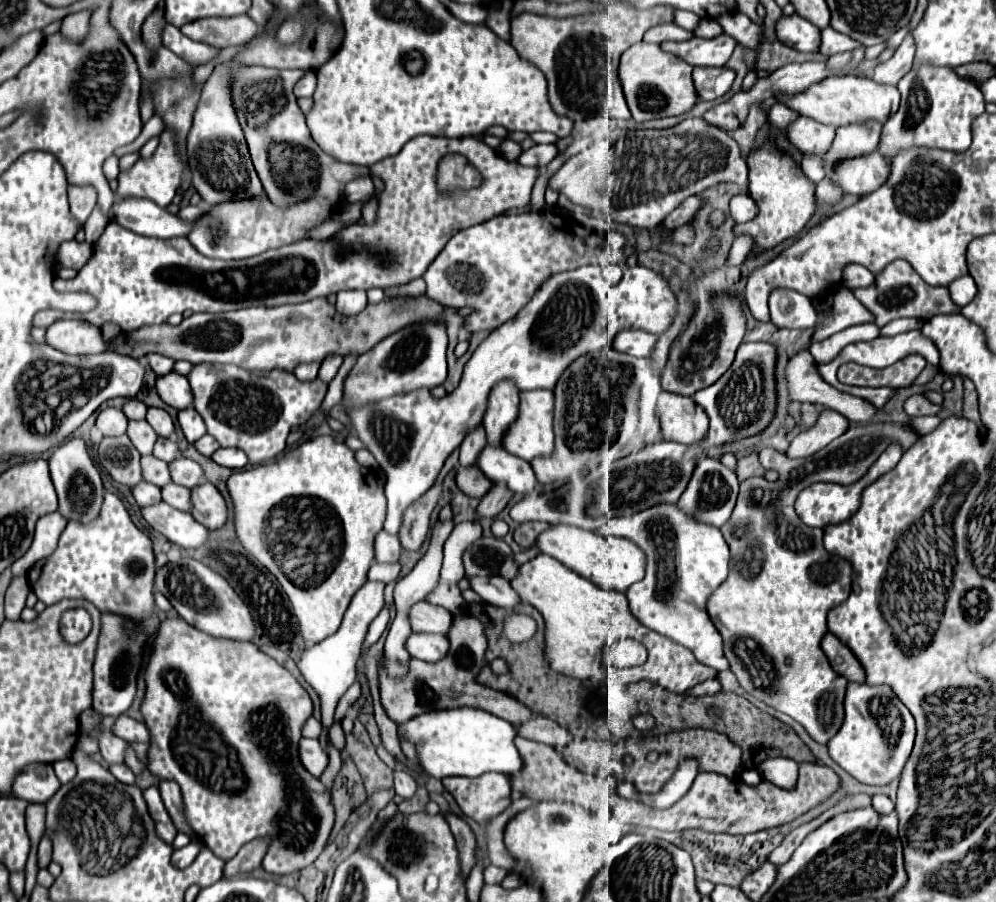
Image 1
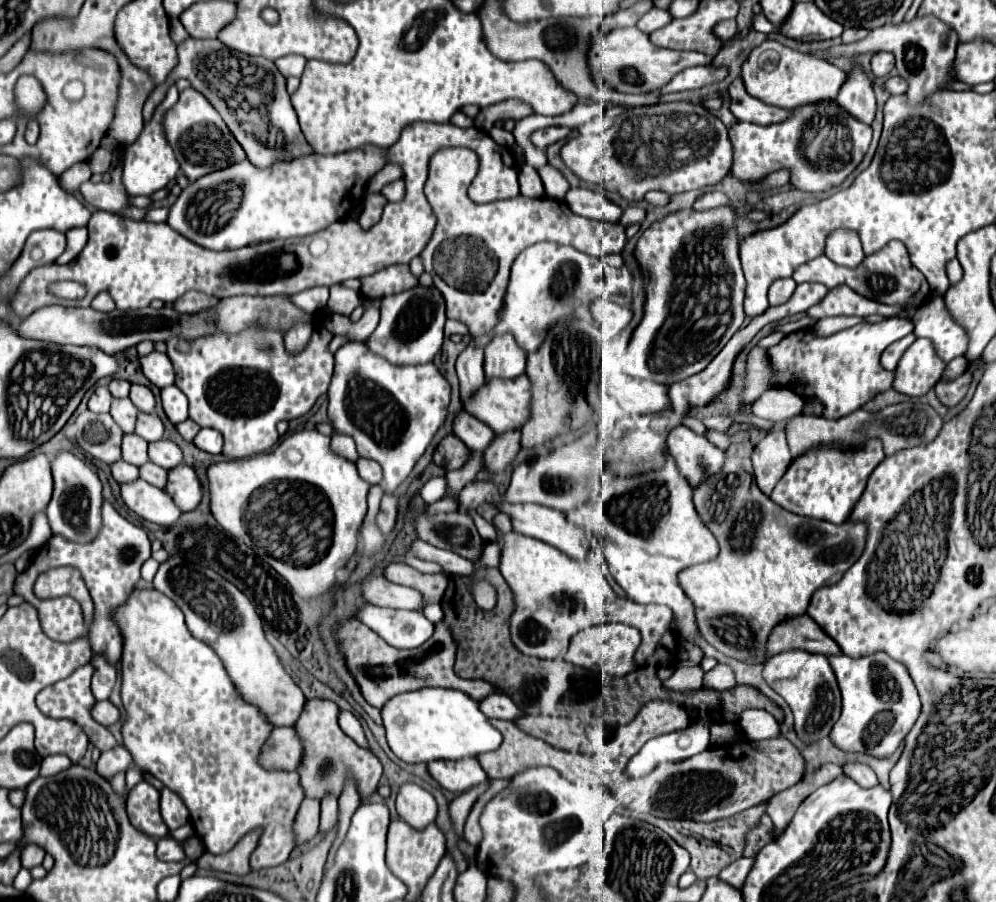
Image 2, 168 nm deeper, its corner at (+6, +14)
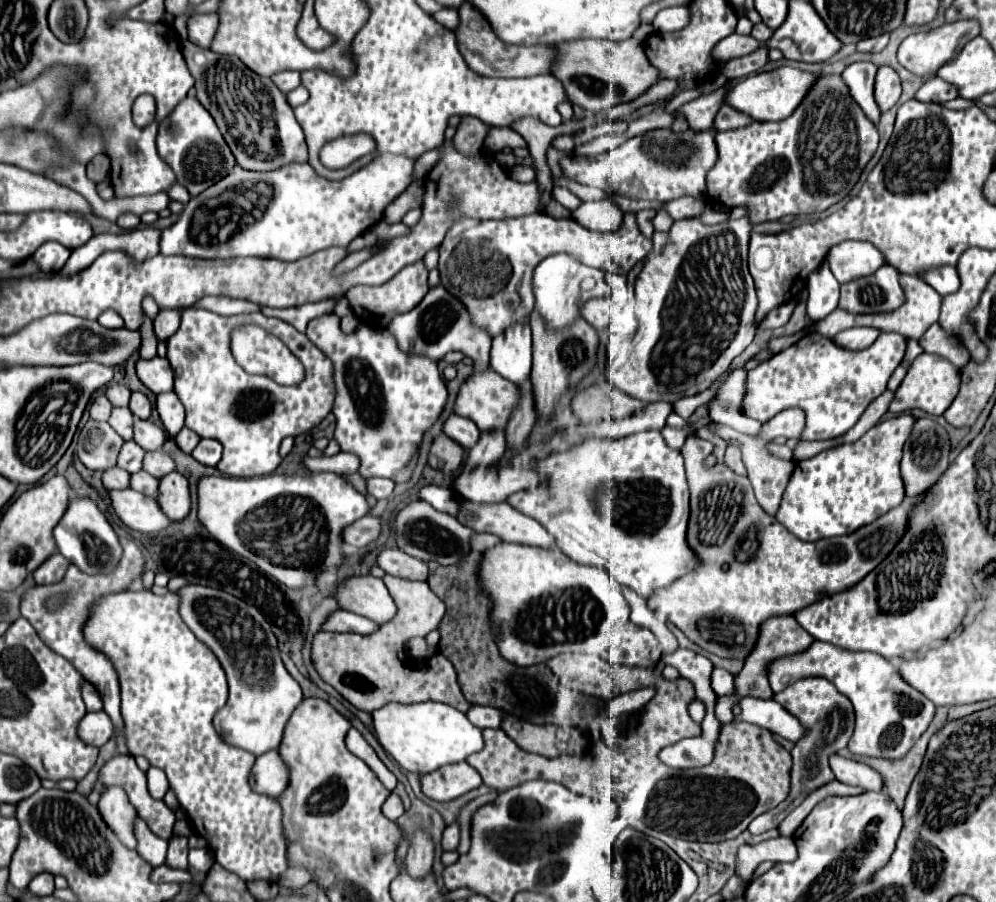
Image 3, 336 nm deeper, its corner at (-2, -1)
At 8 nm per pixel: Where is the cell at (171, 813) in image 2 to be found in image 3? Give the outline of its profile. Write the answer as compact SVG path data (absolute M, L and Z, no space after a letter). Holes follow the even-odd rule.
M172 837L168 843L168 857L166 857L168 867L176 869L188 869L188 839L186 837Z

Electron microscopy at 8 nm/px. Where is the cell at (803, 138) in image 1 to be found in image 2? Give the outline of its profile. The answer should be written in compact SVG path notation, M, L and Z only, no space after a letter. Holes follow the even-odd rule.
M736 78L730 84L728 94L732 98L730 110L740 122L752 122L758 126L772 126L772 124L780 124L792 116L792 110L776 110L774 106L768 106L756 98L748 96L748 92L744 90L742 78Z

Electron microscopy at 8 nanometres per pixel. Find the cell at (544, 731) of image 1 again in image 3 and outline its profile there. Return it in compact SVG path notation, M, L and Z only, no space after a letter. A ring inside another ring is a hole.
M472 705L466 715L468 715L468 719L470 719L476 727L480 727L480 729L486 729L486 727L496 729L496 727L500 727L500 723L502 723L502 711L498 711L496 707Z

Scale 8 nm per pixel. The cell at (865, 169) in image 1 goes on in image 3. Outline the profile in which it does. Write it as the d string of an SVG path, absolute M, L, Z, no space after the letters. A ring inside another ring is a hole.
M826 73L818 75L800 107L796 107L788 119L776 123L752 121L740 129L720 131L714 139L718 147L718 161L706 175L708 201L720 203L726 209L744 207L752 225L778 221L784 215L826 211L830 205L848 195L878 147L876 125L864 115L860 107L856 107L856 101L852 99L842 75Z

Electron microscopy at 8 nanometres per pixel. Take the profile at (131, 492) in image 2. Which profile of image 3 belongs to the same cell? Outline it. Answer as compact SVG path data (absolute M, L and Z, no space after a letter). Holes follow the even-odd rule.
M120 489L120 491L108 491L110 505L120 517L120 521L140 533L154 533L160 529L166 529L170 525L170 519L160 511L156 499L148 495L140 495L138 491Z

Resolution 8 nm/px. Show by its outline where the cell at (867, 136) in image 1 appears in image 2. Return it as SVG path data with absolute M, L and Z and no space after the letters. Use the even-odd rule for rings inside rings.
M854 68L848 72L848 84L844 84L836 102L846 114L864 124L872 124L876 114L876 98L872 82L862 72L862 68Z

